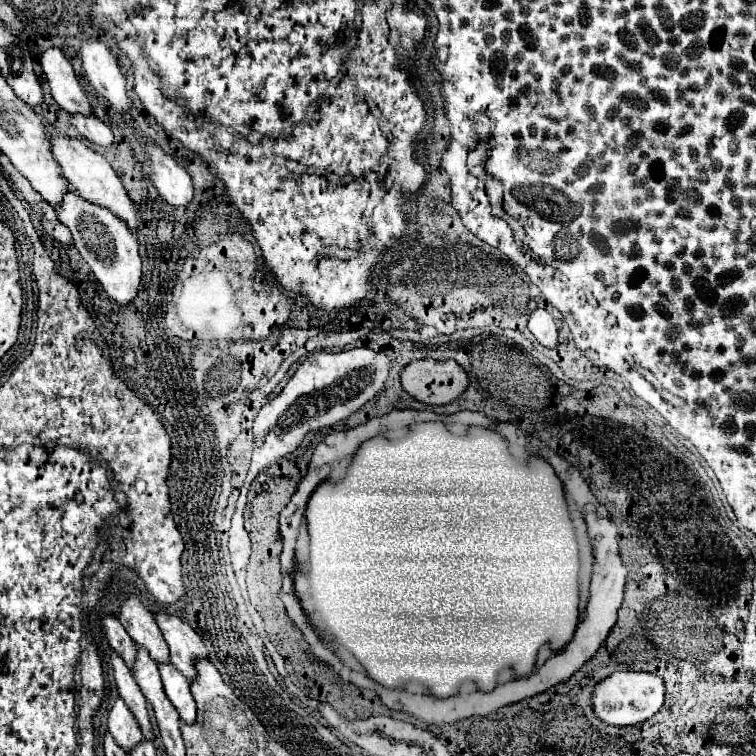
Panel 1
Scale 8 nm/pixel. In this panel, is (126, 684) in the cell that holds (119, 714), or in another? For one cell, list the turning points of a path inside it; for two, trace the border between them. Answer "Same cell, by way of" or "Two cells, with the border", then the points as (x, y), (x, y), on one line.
Two cells, with the border (118, 695), (124, 699), (130, 711), (136, 717), (145, 738)

